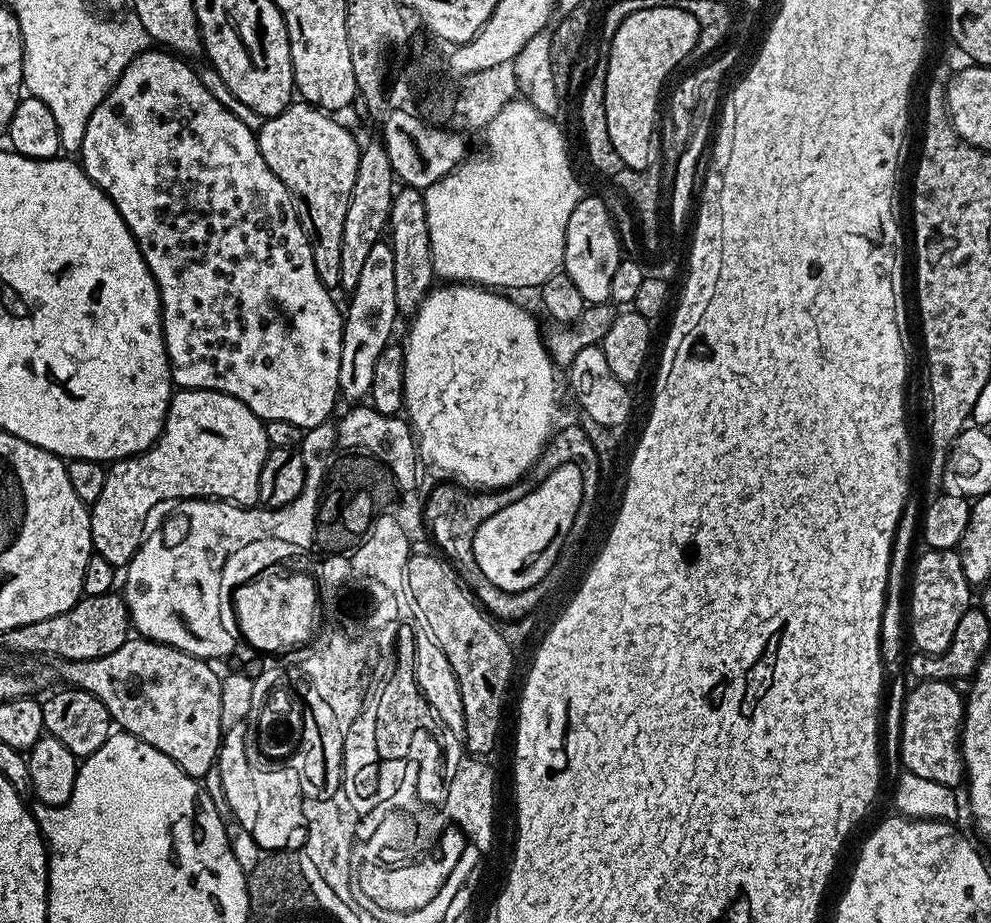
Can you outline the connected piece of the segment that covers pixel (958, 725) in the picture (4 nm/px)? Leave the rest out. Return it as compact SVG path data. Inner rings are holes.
M922 680L913 683L913 688L909 690L908 697L904 700L904 713L900 716L900 760L904 763L902 766L904 772L910 774L918 774L918 778L927 778L929 782L942 782L942 786L951 788L953 790L959 789L965 783L966 777L964 774L964 759L960 752L960 729L963 727L964 722L964 701L965 697L962 692L958 692L957 685L954 685L951 681L947 680Z

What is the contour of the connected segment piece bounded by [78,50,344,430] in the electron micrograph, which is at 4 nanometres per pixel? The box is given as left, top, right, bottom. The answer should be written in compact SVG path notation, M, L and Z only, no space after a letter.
M149 50L138 54L126 66L126 70L118 78L118 82L106 94L106 98L98 106L98 110L94 110L94 114L90 114L90 122L86 122L86 138L82 138L82 146L78 153L79 163L82 165L84 172L91 178L102 191L112 199L112 205L118 210L118 214L126 222L126 226L132 231L132 237L136 239L136 245L140 247L142 258L146 262L146 266L150 270L150 274L155 278L156 285L160 291L160 317L162 318L162 326L164 327L164 345L168 351L168 365L172 368L172 382L177 389L182 388L201 388L202 390L214 390L221 392L227 396L238 398L238 402L242 402L249 410L261 420L267 422L269 420L281 420L282 422L294 422L294 426L302 429L312 429L318 427L319 424L327 421L332 415L331 412L336 408L338 397L340 396L338 384L338 370L342 359L342 336L344 326L344 316L342 315L341 305L338 306L332 301L333 293L327 288L318 278L318 270L314 270L314 258L310 250L310 242L306 238L306 234L300 225L300 219L296 213L296 208L292 205L292 196L286 190L286 186L274 174L274 170L270 170L270 166L266 166L266 158L262 158L262 150L258 150L258 142L256 141L256 133L251 132L246 126L242 126L242 122L238 122L238 118L234 118L234 114L230 114L230 110L226 110L226 106L222 106L222 102L218 102L218 98L214 98L214 94L210 94L210 90L206 90L206 86L202 86L197 69L191 68L179 55L173 54L168 50L158 50L155 52Z

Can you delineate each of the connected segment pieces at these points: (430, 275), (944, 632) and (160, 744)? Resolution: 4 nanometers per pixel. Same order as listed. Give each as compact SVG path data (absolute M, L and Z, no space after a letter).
M407 186L397 187L390 206L390 218L386 229L394 254L395 301L399 315L411 318L428 297L437 279L430 250L430 226L426 218L426 202L421 189Z
M929 547L916 560L912 568L912 597L906 600L906 620L912 623L912 640L919 651L928 656L937 656L950 646L962 614L973 603L974 588L966 574L962 574L962 558L959 551L951 548Z
M130 638L114 654L93 660L62 660L55 665L56 672L68 686L94 694L106 706L117 729L150 742L154 750L162 750L166 758L174 761L190 778L203 781L217 767L220 742L226 725L222 722L221 673L216 673L211 663L191 656L170 645L143 638Z

